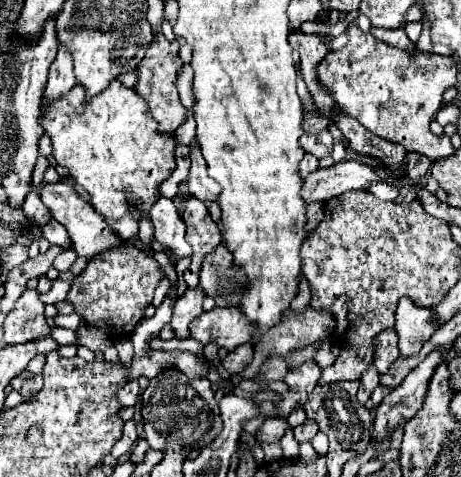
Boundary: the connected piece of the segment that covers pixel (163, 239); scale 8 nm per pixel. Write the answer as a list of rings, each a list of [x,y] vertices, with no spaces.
[[[161,197],[151,209],[151,221],[155,225],[155,241],[173,261],[173,267],[177,265],[177,261],[191,257],[191,245],[187,245],[185,241],[185,225],[181,215],[177,213],[173,199]]]

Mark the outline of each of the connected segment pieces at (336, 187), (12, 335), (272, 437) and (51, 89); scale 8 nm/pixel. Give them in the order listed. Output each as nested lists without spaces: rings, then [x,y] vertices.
[[[341,161],[305,177],[301,197],[307,203],[329,201],[345,191],[367,191],[369,185],[377,181],[381,181],[381,177],[375,167],[359,161]]]
[[[25,289],[17,299],[13,311],[3,323],[7,343],[27,343],[41,335],[49,335],[49,325],[43,313],[45,305],[39,297],[39,289]]]
[[[267,417],[265,423],[257,431],[257,439],[265,441],[265,443],[275,443],[275,441],[279,441],[285,435],[287,429],[289,429],[287,419],[279,419],[279,417],[271,417],[269,419]]]
[[[59,47],[59,53],[49,69],[49,79],[45,85],[43,93],[43,103],[51,105],[51,99],[59,99],[65,93],[69,93],[75,85],[75,75],[73,75],[73,61],[71,55],[65,51],[65,47]]]

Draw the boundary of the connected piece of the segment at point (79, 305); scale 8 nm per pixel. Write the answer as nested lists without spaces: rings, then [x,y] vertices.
[[[127,245],[127,249],[111,249],[99,257],[93,257],[85,271],[75,277],[71,291],[67,293],[67,301],[87,325],[103,329],[127,329],[129,335],[143,319],[145,305],[153,301],[153,293],[163,277],[165,273],[159,263],[143,249],[135,245]]]

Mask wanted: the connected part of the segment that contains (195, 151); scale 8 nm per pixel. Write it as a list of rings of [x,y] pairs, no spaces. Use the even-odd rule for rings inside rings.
[[[193,141],[189,147],[191,147],[189,159],[193,163],[191,171],[189,171],[189,181],[187,181],[189,193],[201,201],[215,201],[217,193],[219,193],[219,185],[207,175],[207,165],[205,165],[205,159],[201,155],[199,143]]]

